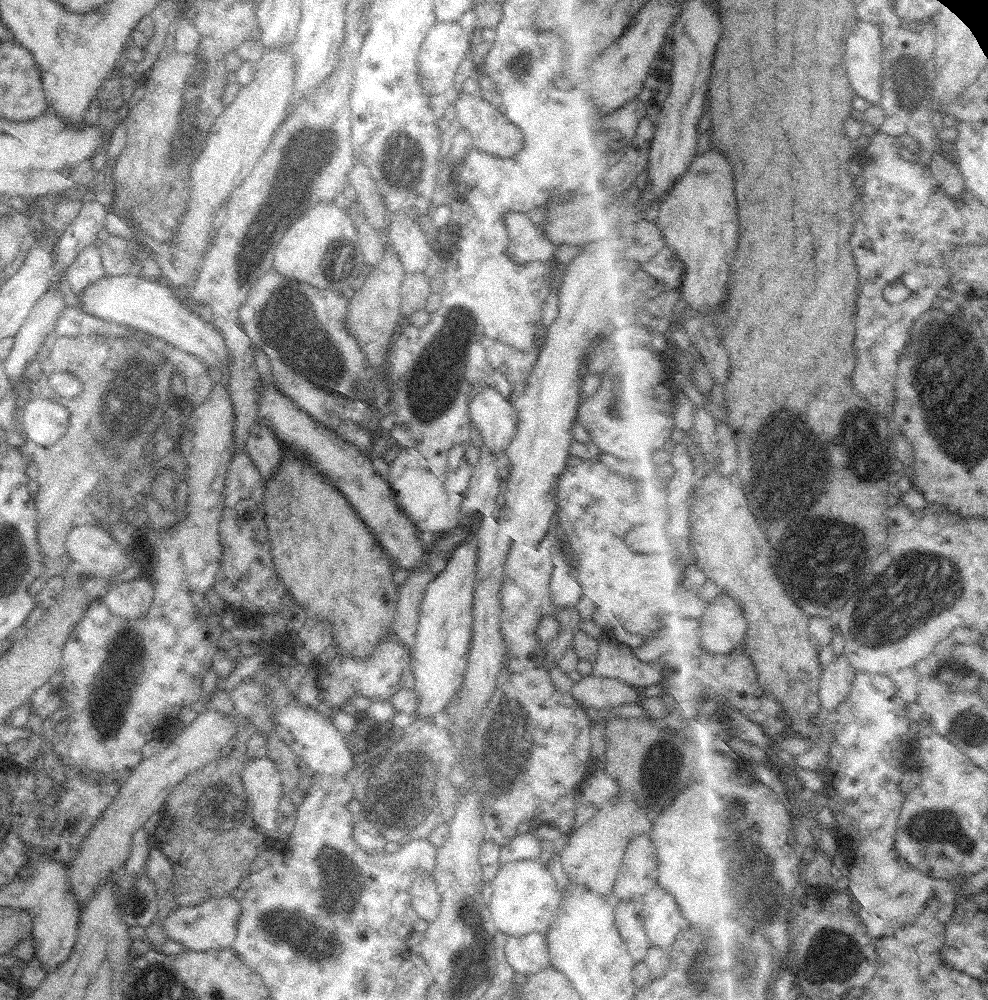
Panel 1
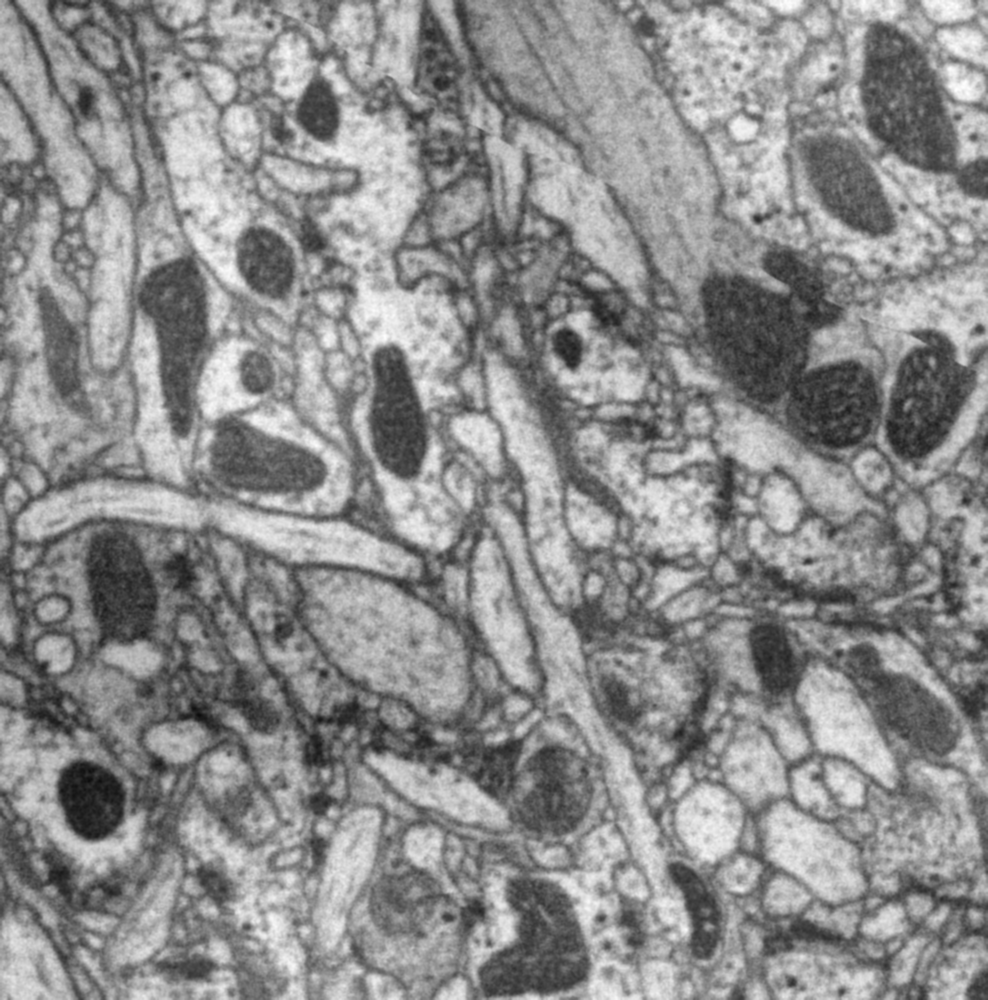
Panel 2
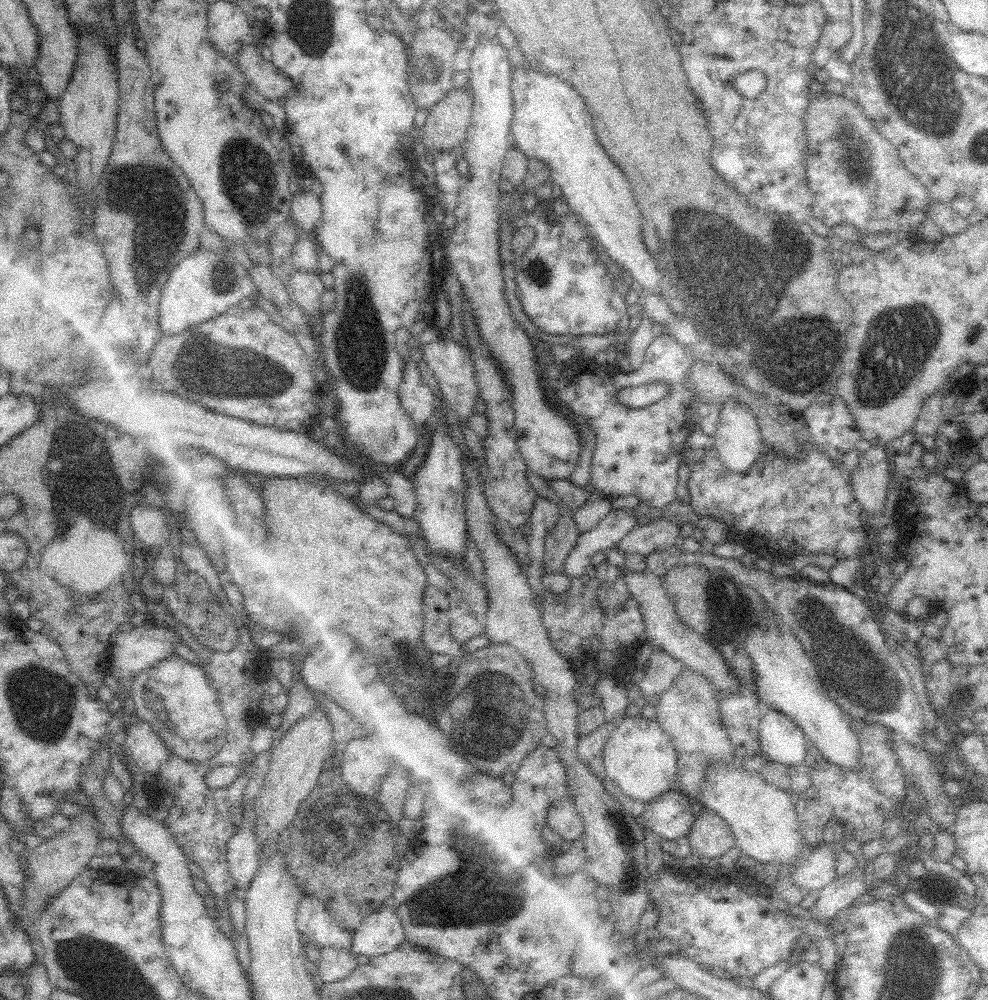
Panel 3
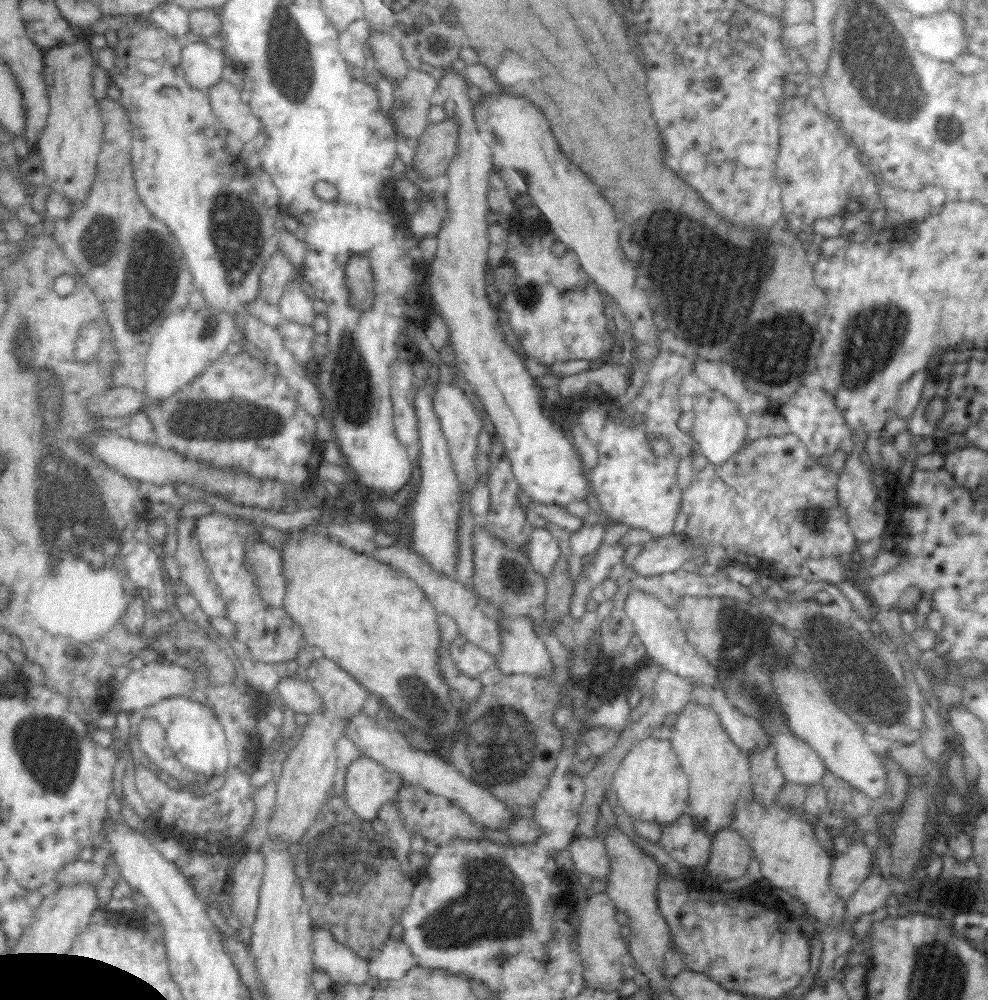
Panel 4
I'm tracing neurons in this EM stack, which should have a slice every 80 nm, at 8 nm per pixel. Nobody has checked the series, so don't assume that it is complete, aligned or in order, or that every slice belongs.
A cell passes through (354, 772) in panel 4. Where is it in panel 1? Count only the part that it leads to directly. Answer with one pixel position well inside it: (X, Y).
(262, 781)

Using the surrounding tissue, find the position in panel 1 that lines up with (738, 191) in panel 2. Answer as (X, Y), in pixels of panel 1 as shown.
(856, 346)

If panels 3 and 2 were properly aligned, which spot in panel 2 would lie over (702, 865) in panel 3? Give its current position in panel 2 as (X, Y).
(778, 923)

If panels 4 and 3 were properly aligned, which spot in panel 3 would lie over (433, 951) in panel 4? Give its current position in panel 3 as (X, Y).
(420, 927)

